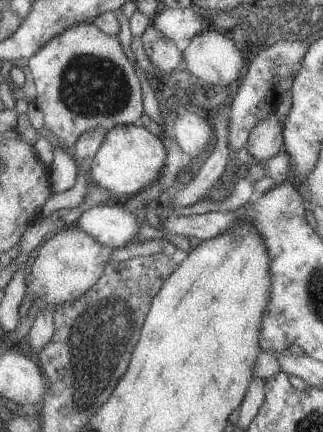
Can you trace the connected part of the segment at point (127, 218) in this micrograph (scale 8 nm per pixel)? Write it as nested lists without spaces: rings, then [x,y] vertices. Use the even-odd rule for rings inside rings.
[[[115,201],[108,204],[98,204],[83,211],[77,217],[75,227],[93,237],[100,245],[105,245],[112,250],[126,245],[138,233],[139,229],[133,211],[124,209],[124,205]]]

